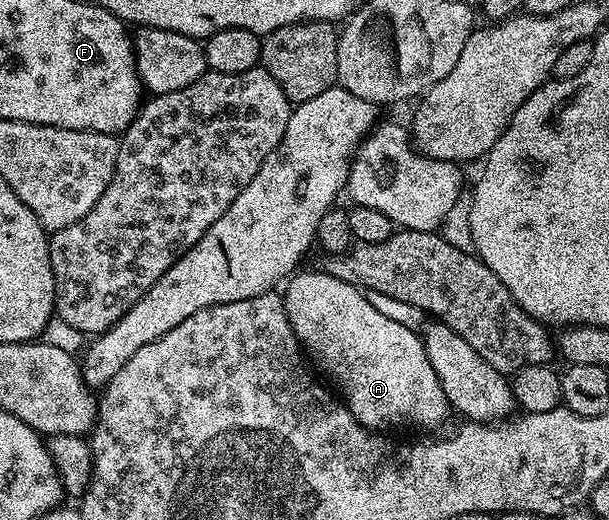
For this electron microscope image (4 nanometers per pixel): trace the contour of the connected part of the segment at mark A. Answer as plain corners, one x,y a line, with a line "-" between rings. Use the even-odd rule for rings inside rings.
321,269
306,270
295,273
293,277
285,283
284,301
286,303
286,315
292,324
292,332
298,338
298,345
311,359
312,357
318,361
318,366
338,385
337,393
344,396
344,401
349,406
352,416
356,416
356,420
360,420
362,426
368,426
371,430
379,432
385,431
385,426
438,426
445,420
448,415
448,403
444,396
444,388
440,388
440,380
436,380
436,372
432,372
432,364
428,364
428,356
426,349
422,343
421,337
413,329
405,326
404,323
396,323
395,320
388,319
387,316
381,315
375,308
365,299
363,291
359,287
348,284
344,280
336,280
336,276
327,274

